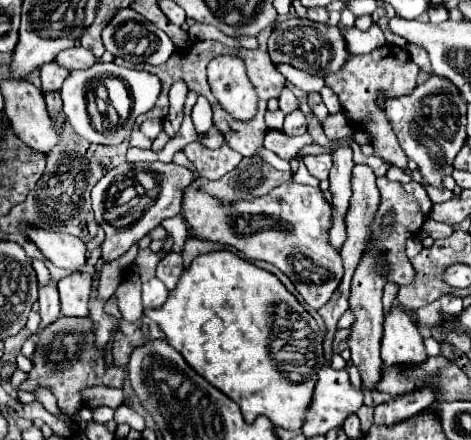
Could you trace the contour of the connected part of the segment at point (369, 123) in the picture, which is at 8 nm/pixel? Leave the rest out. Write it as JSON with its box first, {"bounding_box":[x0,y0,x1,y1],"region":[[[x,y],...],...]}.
{"bounding_box":[325,46,419,168],"region":[[[387,46],[363,56],[351,56],[349,62],[345,62],[345,66],[337,74],[327,74],[325,78],[325,84],[339,96],[341,106],[347,118],[353,120],[355,128],[361,128],[373,134],[375,154],[399,168],[407,168],[407,156],[401,150],[393,134],[393,128],[389,126],[389,120],[385,118],[385,112],[377,108],[377,94],[385,92],[387,96],[405,96],[415,90],[417,74],[419,74],[419,66],[415,66],[415,62],[409,58],[409,54],[403,48]]]}

